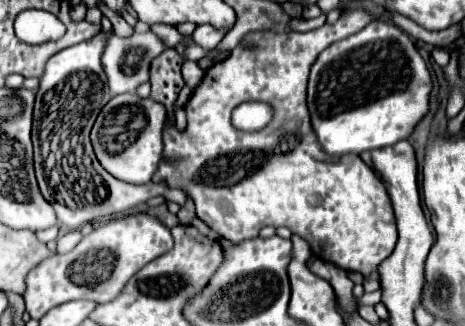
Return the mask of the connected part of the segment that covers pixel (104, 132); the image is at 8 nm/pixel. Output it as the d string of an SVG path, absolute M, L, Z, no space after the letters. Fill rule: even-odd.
M138 94L114 96L100 110L90 134L98 162L118 180L130 184L148 184L162 162L164 124L166 124L166 108L160 102L152 98L140 98ZM136 124L144 126L134 130Z

